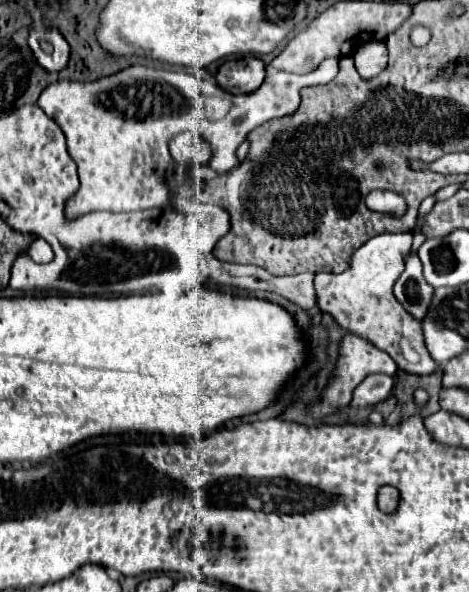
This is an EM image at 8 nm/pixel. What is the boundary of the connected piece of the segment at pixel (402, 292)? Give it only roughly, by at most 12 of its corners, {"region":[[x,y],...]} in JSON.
{"region":[[416,252],[408,254],[394,296],[422,320],[434,288],[422,276]]}

